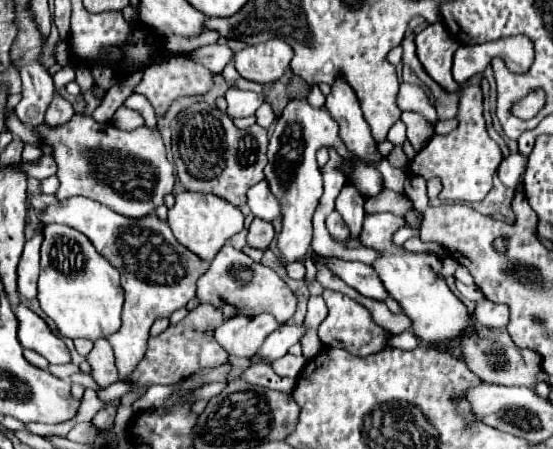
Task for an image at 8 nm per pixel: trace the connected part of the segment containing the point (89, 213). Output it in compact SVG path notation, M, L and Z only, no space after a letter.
M35 195L31 199L37 219L47 223L63 223L67 227L83 233L93 247L121 273L121 287L125 291L123 305L123 325L115 335L107 337L115 353L115 365L119 379L127 379L127 373L143 359L147 349L149 327L155 319L169 317L173 311L185 307L195 297L195 283L207 271L209 261L199 261L195 253L175 241L167 221L157 215L147 215L141 219L123 217L105 205L99 205L87 197L71 197L57 201L53 195Z

